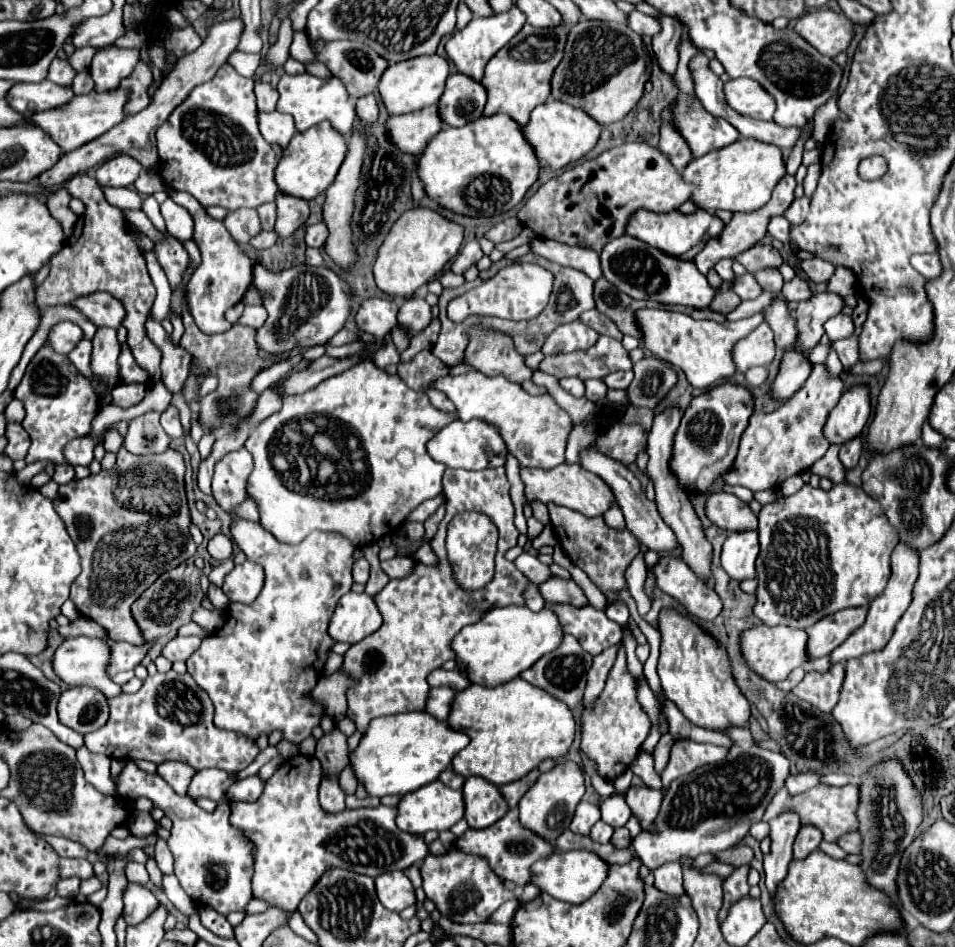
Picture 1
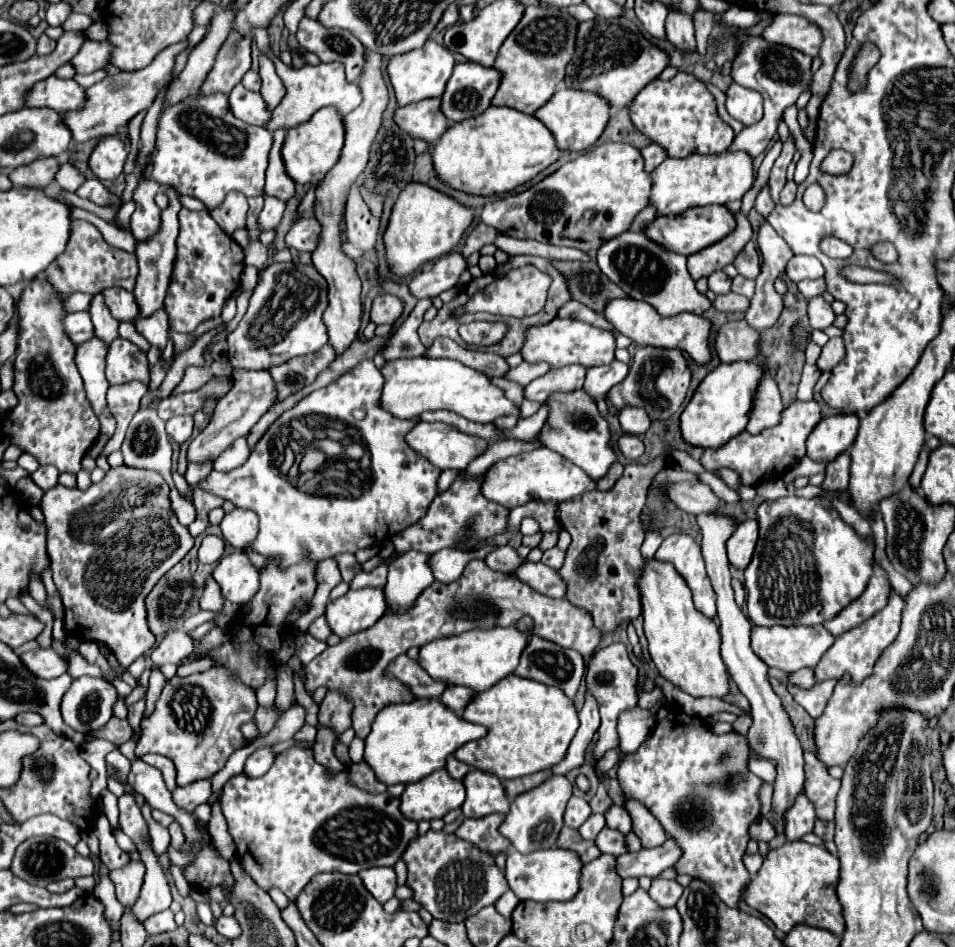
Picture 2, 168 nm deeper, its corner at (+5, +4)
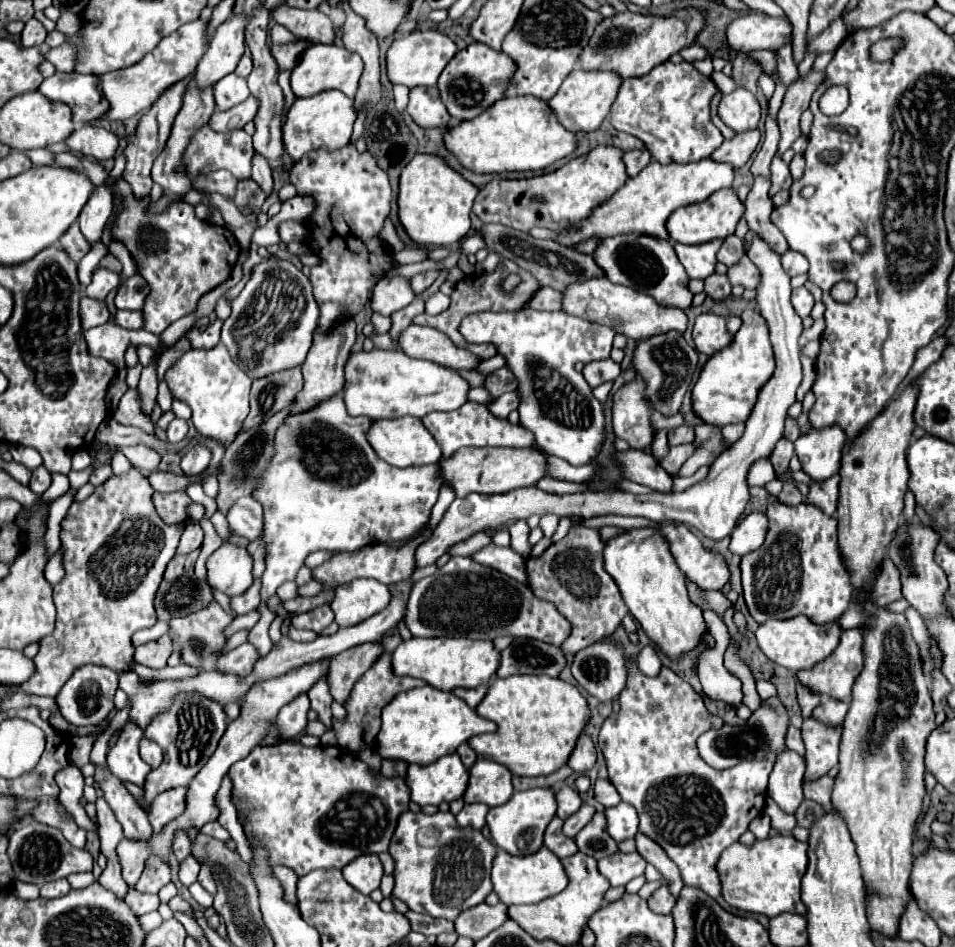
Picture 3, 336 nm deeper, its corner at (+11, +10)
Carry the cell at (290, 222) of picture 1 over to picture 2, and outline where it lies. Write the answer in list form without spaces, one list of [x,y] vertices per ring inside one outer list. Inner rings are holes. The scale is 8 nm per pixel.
[[[284,129],[274,131],[274,145],[272,145],[270,163],[268,163],[268,169],[266,169],[266,189],[264,189],[264,193],[270,195],[270,197],[276,197],[276,199],[282,199],[282,201],[290,201],[296,193],[296,185],[286,175],[282,155],[280,155],[284,135],[286,135]]]

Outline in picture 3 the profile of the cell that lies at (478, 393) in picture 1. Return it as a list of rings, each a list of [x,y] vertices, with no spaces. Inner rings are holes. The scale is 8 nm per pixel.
[[[358,351],[350,353],[344,365],[344,403],[352,417],[424,417],[430,411],[454,411],[466,403],[470,385],[458,373],[424,359],[408,357],[402,351]]]

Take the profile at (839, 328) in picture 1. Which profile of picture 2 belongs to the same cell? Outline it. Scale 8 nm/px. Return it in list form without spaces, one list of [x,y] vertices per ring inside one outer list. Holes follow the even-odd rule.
[[[814,297],[808,303],[808,319],[810,319],[810,327],[812,329],[826,329],[834,323],[836,313],[832,311],[830,303],[826,303],[822,297]]]

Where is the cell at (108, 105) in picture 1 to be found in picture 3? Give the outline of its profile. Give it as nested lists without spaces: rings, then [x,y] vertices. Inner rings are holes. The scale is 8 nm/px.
[[[196,19],[186,25],[182,25],[176,33],[164,37],[154,51],[150,51],[142,61],[128,69],[120,69],[114,73],[102,75],[102,91],[106,99],[110,101],[110,111],[106,115],[108,121],[116,119],[128,119],[140,111],[146,111],[154,105],[154,101],[170,89],[170,85],[186,79],[188,75],[194,73],[200,57],[206,53],[210,43],[208,35],[208,21]]]

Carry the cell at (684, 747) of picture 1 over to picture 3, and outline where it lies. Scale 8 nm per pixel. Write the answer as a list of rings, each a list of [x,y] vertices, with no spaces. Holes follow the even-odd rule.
[[[626,659],[626,671],[628,671],[628,681],[626,681],[624,691],[620,693],[620,705],[622,705],[622,707],[620,707],[618,713],[612,713],[612,715],[604,721],[602,731],[600,731],[600,737],[598,737],[598,745],[600,745],[600,749],[602,749],[602,753],[604,753],[604,759],[606,759],[606,765],[608,765],[608,779],[610,779],[610,783],[616,787],[620,799],[636,809],[636,813],[638,813],[638,817],[640,817],[640,831],[642,831],[646,837],[650,837],[652,841],[656,841],[656,843],[666,851],[666,855],[678,865],[678,869],[680,869],[680,873],[682,873],[682,879],[684,879],[684,885],[688,885],[688,887],[698,887],[698,889],[702,887],[702,891],[704,891],[706,895],[710,895],[710,897],[716,899],[716,897],[720,897],[720,877],[718,877],[718,871],[716,871],[718,857],[720,857],[720,853],[722,853],[726,847],[730,847],[732,843],[736,843],[736,841],[740,839],[740,835],[748,829],[750,821],[752,821],[754,817],[758,817],[760,811],[764,809],[764,803],[766,803],[766,781],[768,781],[768,775],[770,775],[774,763],[770,763],[770,761],[750,761],[750,763],[736,765],[736,767],[732,767],[732,769],[722,769],[722,771],[710,767],[710,765],[698,755],[696,739],[698,739],[704,731],[708,731],[708,729],[718,729],[718,727],[722,727],[724,721],[722,721],[720,717],[712,715],[712,713],[704,707],[702,697],[700,697],[686,681],[682,681],[670,667],[662,667],[658,677],[646,677],[646,675],[638,669],[638,665],[636,665],[634,659]]]

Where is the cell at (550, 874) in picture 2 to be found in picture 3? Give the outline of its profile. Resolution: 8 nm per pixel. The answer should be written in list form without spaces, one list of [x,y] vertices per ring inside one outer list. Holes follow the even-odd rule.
[[[542,847],[538,853],[530,857],[514,857],[510,853],[498,851],[492,867],[492,885],[494,885],[494,893],[500,897],[500,903],[504,903],[506,907],[530,905],[546,897],[558,895],[568,885],[568,877],[562,869],[560,859],[554,853],[550,853],[550,849],[546,847]]]

